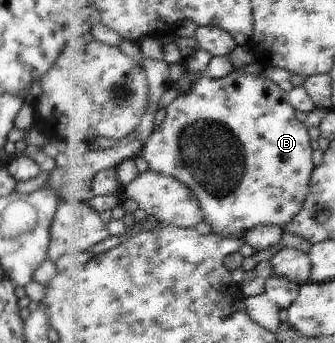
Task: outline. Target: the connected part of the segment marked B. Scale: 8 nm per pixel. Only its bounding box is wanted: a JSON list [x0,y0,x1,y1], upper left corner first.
[141,70,315,239]

